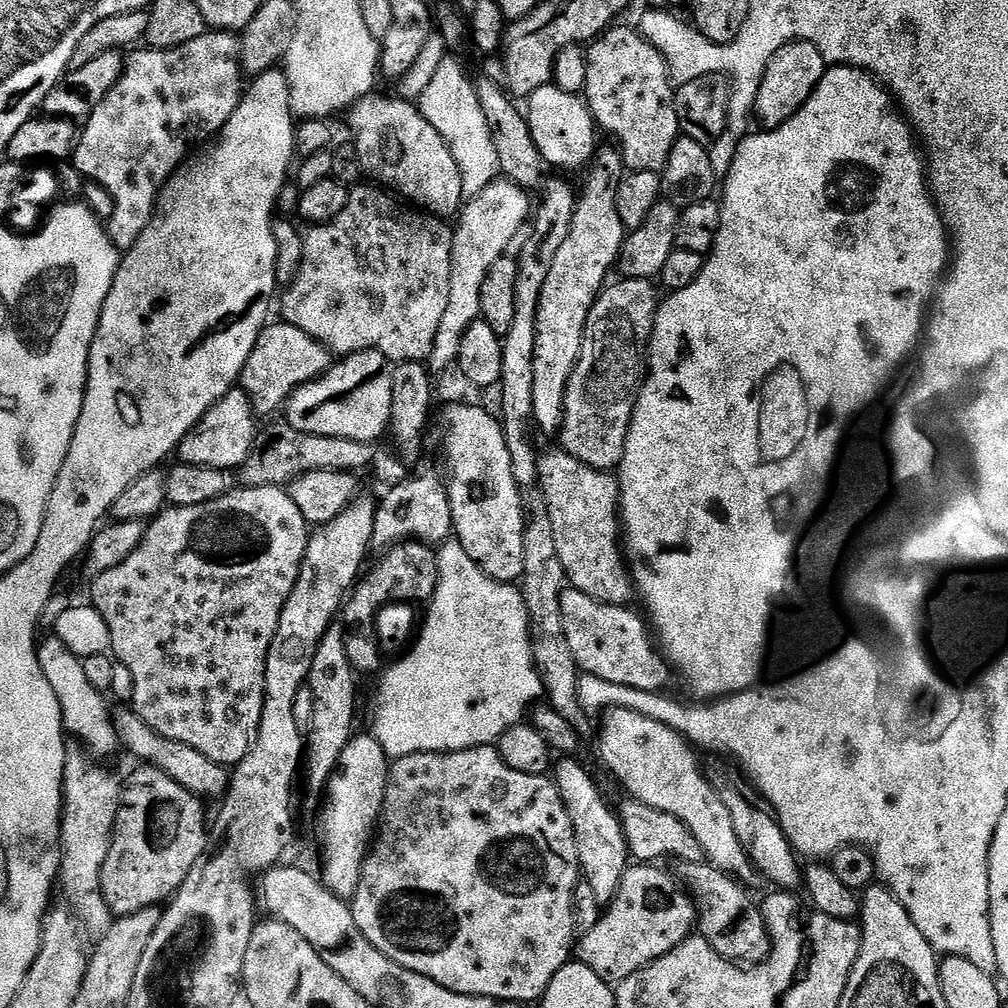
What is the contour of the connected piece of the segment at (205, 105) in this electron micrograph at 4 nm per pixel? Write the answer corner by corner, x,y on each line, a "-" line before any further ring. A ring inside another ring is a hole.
205,30
194,42
186,42
186,46
170,50
145,47
143,51
127,57
119,80
87,117
88,125
79,133
74,153
74,165
81,175
94,177
95,183
112,197
112,214
106,227
108,237
121,250
134,246
156,211
156,199
164,183
193,155
197,146
211,141
226,126
242,95
240,42
233,33
-
100,163
108,169
100,168
96,172
96,164

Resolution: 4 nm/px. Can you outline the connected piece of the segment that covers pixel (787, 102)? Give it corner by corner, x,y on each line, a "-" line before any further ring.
795,40
792,44
783,44
770,58
770,62
764,71
762,86
758,90
756,99
756,111
754,113
757,121
761,120
765,129
771,130
782,126
810,98
810,94
818,86
826,71
824,53
818,51
810,42

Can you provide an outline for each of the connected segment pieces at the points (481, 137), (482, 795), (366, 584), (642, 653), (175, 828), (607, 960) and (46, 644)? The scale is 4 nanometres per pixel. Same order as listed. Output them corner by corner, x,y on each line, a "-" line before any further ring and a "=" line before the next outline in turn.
446,58
438,66
430,86
426,86
419,98
418,107
426,122
430,122
430,126
434,126
434,130
438,130
438,134
442,134
442,138
450,146
452,157
458,162
465,193
475,193
485,184
491,184
497,179
500,172
498,150
494,150
490,126
486,126
486,118
478,106
476,87
471,79
468,81
468,76
458,61
=
492,746
486,748
471,748
470,750
462,750
461,752
423,752
422,754
410,754
409,756
401,756
391,761
388,770
388,781
385,784
384,801
380,807
378,823
374,829
370,847
363,858
360,877
355,892
350,897
352,920
355,922
358,931
364,936
364,940
368,942
374,950
378,950
383,956
390,958
390,962
394,962
398,966
402,966
414,974
422,974
426,978
438,982
438,986
446,986
446,990
454,990
458,994
485,996
497,1002
503,1002
503,1000
534,1000
534,1002
536,1002
541,999
547,987
550,986
554,974
558,973
559,968
567,964
570,960
568,951
572,948
572,924
574,925
572,891
576,888
576,880
578,884
581,876
580,860
576,857
576,835
572,833
572,823
564,809
564,803
560,798
560,792
557,791
555,783
553,783
547,775
531,776
530,774
522,774
518,770
506,766
506,762
500,756
499,751
=
401,542
389,547
381,556
384,557
377,562
376,568
361,577
345,603
344,615
352,626
371,621
384,605
412,602
416,596
416,584
432,586
436,583
436,552
423,542
=
565,587
560,594
560,630
564,643
572,651
577,665
585,673
588,671
589,677
614,682
618,686
630,686
634,690
663,693
667,689
664,687
668,684
669,665
666,663
665,657
658,651
646,620
643,620
638,613
631,612
630,609
631,607
618,604
603,604
582,594
577,588
=
145,767
143,769
144,773
140,776
140,785
137,788
123,789
122,795
120,797
120,809
116,815
116,831
112,837
112,845
108,851
108,857
104,863
104,873
100,879
100,889
104,892
104,900
108,904
108,911
113,917
119,918
121,916
133,916
138,910
146,910
147,908
154,908
165,903
166,898
171,897
175,894
178,889
182,886
182,882
186,878
186,874
190,874
190,866
194,866
194,862
198,862
198,858
204,855
209,843
210,843
210,832
200,820
196,820
200,816
200,808
197,801
194,799
191,792
185,792
182,788
173,787
171,789
172,796
176,800
180,800
180,805
176,808
176,816
180,820
168,820
168,808
164,805
164,795
167,794
168,788
170,789
170,781
166,774
156,771
154,768
=
636,862
624,869
620,879
620,891
613,897
608,912
596,924
597,975
608,978
611,972
625,980
650,962
662,958
687,936
693,935
696,914
685,891
676,889
678,880
660,866
648,862
=
55,634
39,641
36,657
42,666
42,674
46,674
46,682
54,690
58,698
58,706
62,710
64,731
73,741
79,742
93,757
112,756
121,747
116,728
112,724
112,712
106,701
105,693
98,691
90,682
86,682
86,670
82,660
64,648

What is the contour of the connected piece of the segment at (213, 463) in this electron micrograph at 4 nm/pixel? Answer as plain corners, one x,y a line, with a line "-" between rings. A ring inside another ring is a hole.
233,387
214,407
182,438
176,454
183,464
206,466
226,472
238,469
252,452
258,429
252,413
253,401
243,387

